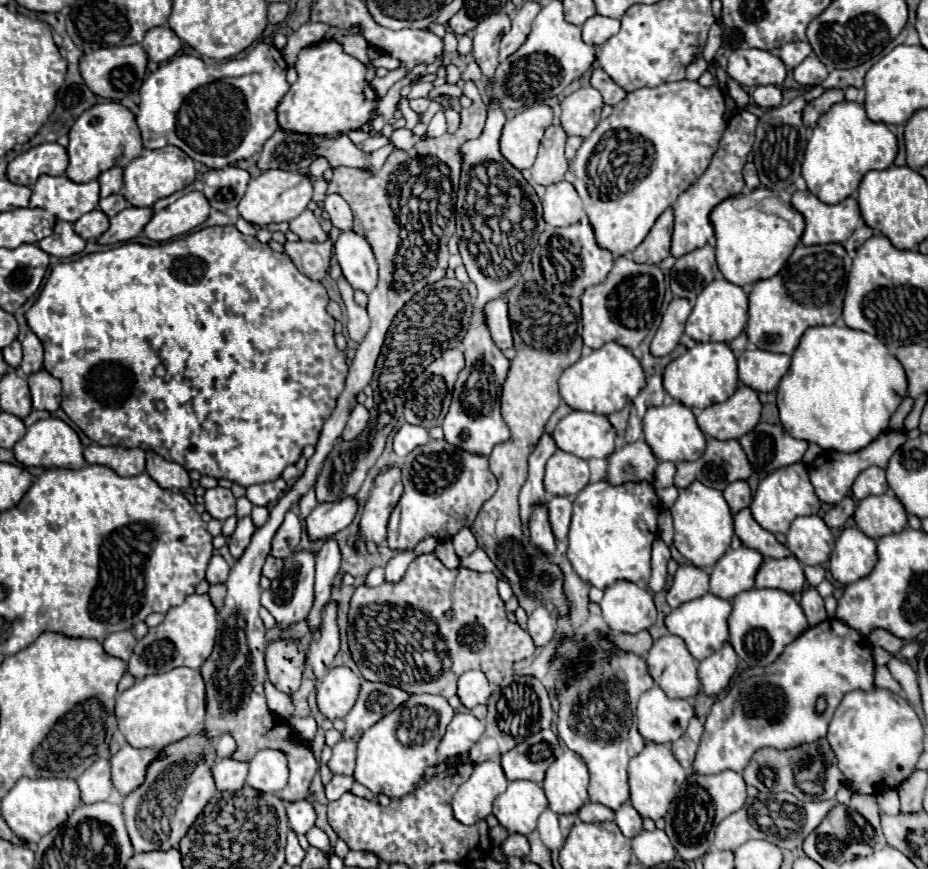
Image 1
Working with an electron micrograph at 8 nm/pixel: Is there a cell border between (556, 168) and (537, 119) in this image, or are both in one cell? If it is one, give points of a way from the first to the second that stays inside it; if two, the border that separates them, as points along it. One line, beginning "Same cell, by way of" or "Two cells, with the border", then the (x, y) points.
Two cells, with the border (529, 169), (534, 165), (540, 147), (540, 142), (542, 141), (546, 128), (549, 128), (551, 125), (555, 123)

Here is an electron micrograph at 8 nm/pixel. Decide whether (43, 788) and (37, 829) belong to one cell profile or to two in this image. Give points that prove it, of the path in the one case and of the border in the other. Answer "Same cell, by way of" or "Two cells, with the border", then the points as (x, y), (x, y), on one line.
Same cell, by way of (45, 809)

